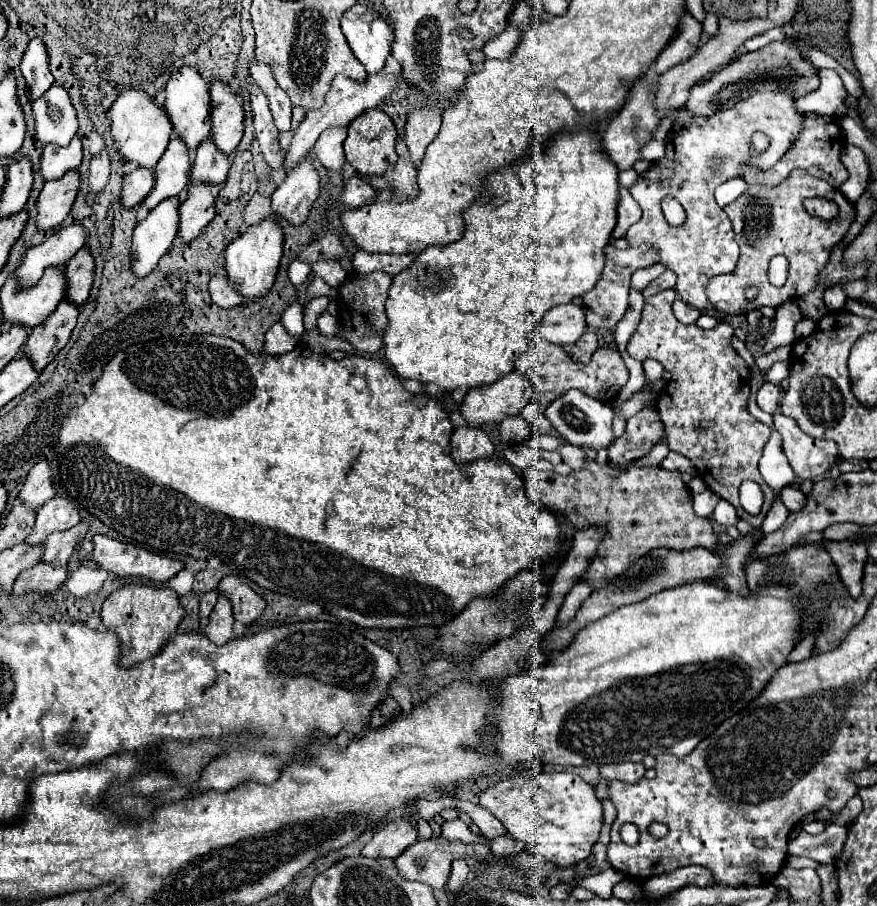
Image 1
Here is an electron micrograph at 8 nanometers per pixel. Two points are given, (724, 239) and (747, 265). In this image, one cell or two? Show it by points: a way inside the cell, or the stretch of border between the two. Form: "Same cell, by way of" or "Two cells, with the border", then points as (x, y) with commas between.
Two cells, with the border (709, 282), (712, 278), (719, 275), (731, 274), (736, 269), (739, 260), (739, 246), (734, 236), (732, 221), (723, 208)

